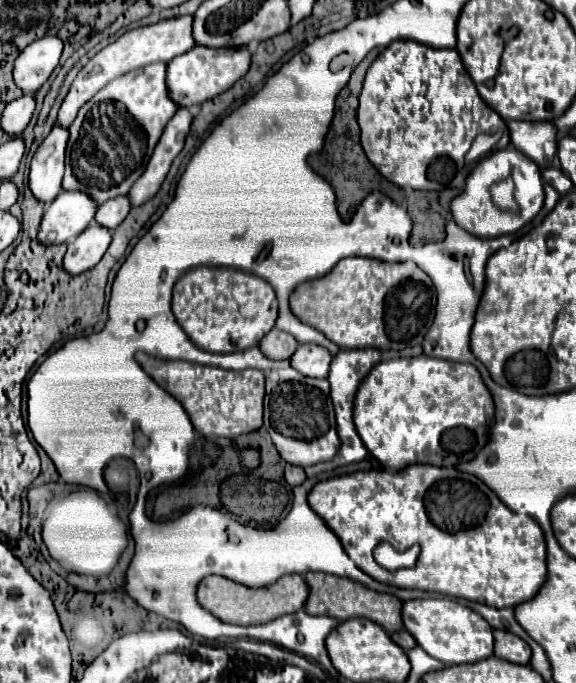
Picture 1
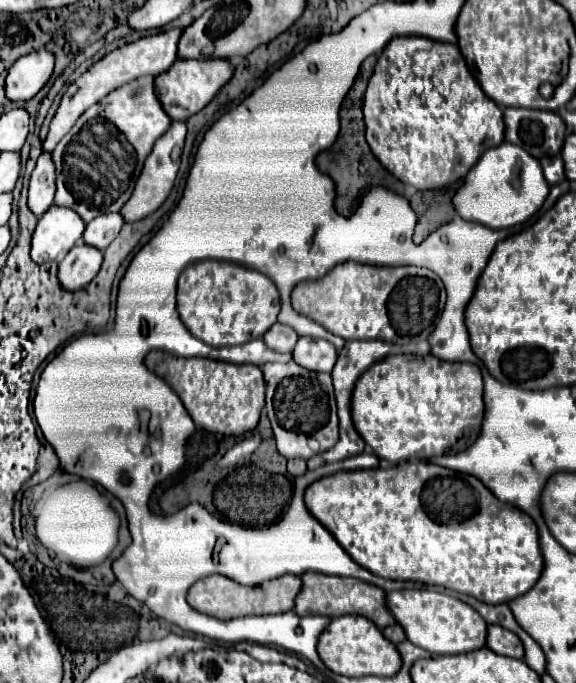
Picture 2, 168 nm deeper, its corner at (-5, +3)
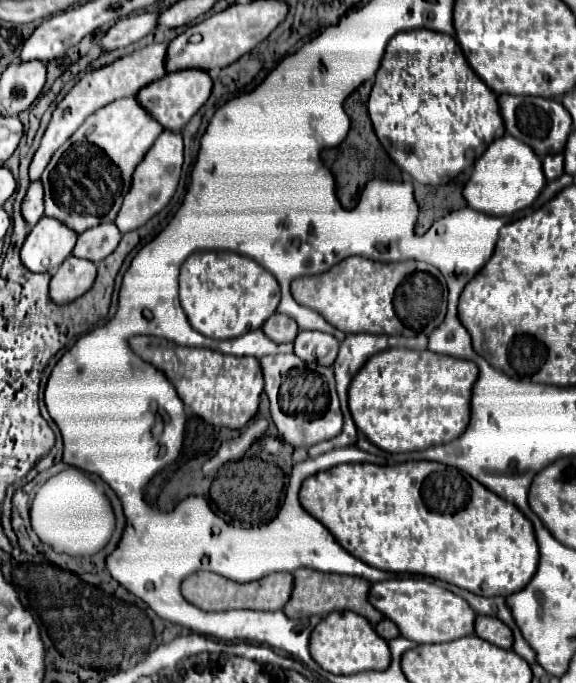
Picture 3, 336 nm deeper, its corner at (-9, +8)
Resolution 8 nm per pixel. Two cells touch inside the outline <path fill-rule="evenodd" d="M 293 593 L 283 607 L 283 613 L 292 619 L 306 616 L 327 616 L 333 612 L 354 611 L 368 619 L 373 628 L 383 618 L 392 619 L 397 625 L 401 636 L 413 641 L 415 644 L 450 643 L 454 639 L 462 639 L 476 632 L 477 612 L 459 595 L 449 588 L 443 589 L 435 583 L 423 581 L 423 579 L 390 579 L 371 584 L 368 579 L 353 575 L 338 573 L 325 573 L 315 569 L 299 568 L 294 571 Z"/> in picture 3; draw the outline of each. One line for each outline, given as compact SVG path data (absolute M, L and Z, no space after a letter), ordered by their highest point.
M299 568L292 574L294 577L293 593L282 610L287 617L295 619L306 616L327 616L340 611L354 611L368 619L373 628L384 618L383 613L370 602L372 584L368 579L353 575L325 573L309 568Z
M389 578L374 583L370 588L370 602L384 618L394 621L402 637L415 644L450 643L476 632L478 616L471 605L449 588L443 589L423 579Z

